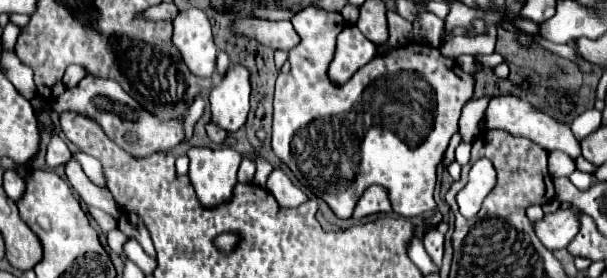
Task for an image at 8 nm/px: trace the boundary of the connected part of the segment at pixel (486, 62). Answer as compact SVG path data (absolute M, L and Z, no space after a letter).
M493 52L493 54L489 54L489 56L477 54L477 56L475 56L475 62L485 70L485 68L493 68L493 66L501 64L501 62L503 62L503 56L499 56L497 52Z

